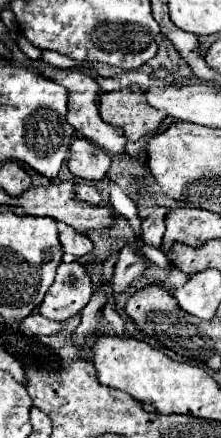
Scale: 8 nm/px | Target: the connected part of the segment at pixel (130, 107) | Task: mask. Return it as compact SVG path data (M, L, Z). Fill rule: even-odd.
M133 87L103 93L99 103L99 115L105 123L123 129L129 141L137 141L147 133L153 133L163 121L163 115L147 105L143 89Z

